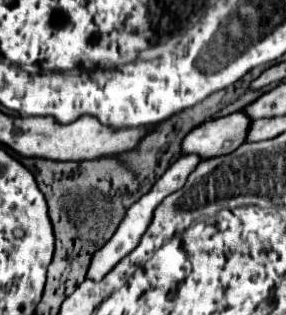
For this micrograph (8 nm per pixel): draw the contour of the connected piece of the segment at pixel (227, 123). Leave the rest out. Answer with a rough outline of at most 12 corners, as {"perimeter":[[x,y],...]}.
{"perimeter":[[244,110],[208,120],[184,138],[182,152],[204,160],[244,144]]}

